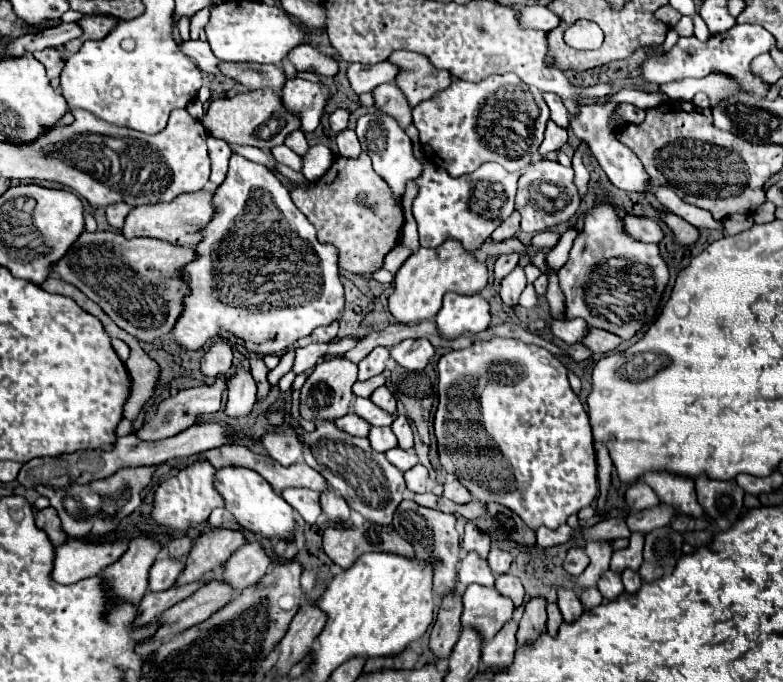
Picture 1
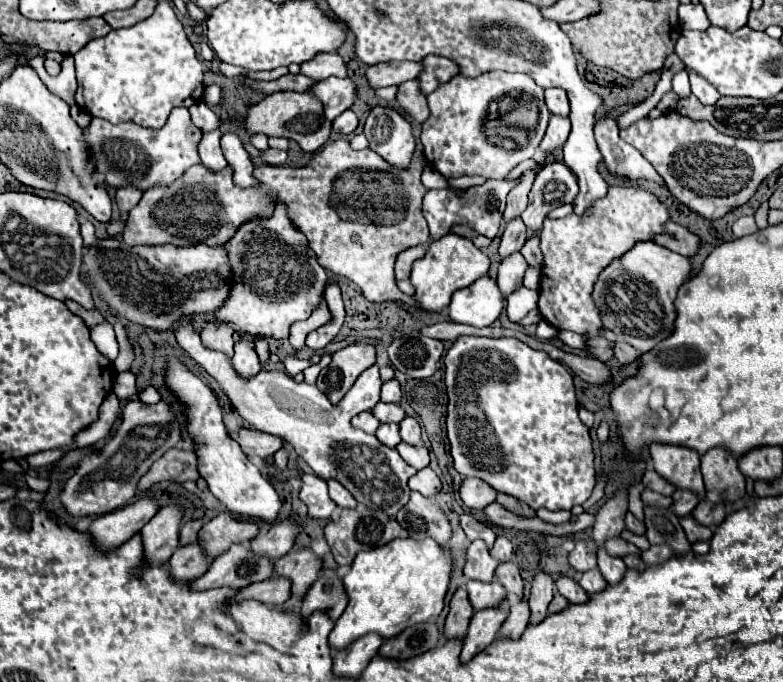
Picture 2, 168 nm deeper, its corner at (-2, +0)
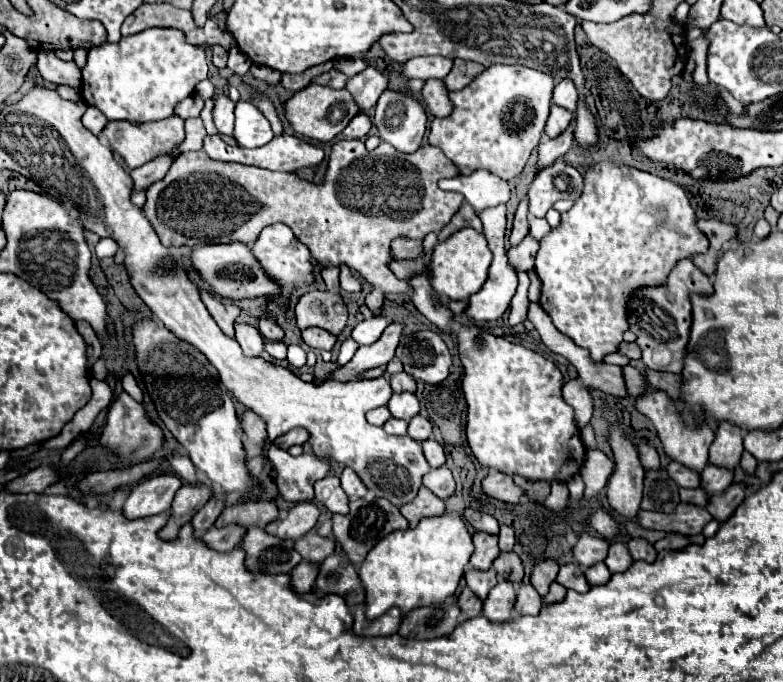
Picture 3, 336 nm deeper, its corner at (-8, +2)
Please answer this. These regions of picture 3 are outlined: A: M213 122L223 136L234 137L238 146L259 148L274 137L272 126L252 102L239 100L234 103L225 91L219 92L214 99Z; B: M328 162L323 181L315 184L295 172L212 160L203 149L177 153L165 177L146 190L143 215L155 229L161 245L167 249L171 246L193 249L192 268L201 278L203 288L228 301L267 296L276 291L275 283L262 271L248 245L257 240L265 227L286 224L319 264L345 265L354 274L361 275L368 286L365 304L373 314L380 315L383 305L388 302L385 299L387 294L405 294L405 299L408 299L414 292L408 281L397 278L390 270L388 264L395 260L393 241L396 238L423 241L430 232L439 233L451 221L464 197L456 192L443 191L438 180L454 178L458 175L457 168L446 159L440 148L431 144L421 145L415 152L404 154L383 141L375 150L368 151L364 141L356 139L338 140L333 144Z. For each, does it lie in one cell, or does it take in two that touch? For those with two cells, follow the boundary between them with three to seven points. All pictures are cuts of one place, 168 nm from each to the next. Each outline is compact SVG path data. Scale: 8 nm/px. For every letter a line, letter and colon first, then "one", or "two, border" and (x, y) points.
A: two, border (235, 103), (233, 109), (234, 136)
B: two, border (247, 245), (241, 241), (233, 241), (229, 243), (206, 244), (193, 249)

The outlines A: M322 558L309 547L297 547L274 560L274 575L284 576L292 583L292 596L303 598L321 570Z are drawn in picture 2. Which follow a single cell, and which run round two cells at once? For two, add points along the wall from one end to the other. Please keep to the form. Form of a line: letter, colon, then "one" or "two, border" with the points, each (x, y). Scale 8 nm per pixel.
A: one

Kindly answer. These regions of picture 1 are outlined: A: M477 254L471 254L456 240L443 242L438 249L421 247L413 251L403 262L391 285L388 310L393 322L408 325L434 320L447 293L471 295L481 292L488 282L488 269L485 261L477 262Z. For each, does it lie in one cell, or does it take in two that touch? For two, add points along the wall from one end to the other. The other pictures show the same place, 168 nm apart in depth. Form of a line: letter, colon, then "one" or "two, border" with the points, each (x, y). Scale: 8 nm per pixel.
A: one

